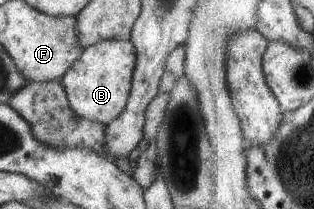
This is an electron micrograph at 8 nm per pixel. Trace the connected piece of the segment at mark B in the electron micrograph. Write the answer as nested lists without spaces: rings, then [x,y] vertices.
[[[108,39],[83,47],[80,56],[58,79],[67,98],[70,112],[76,118],[106,126],[124,108],[130,90],[136,55],[132,41]]]

